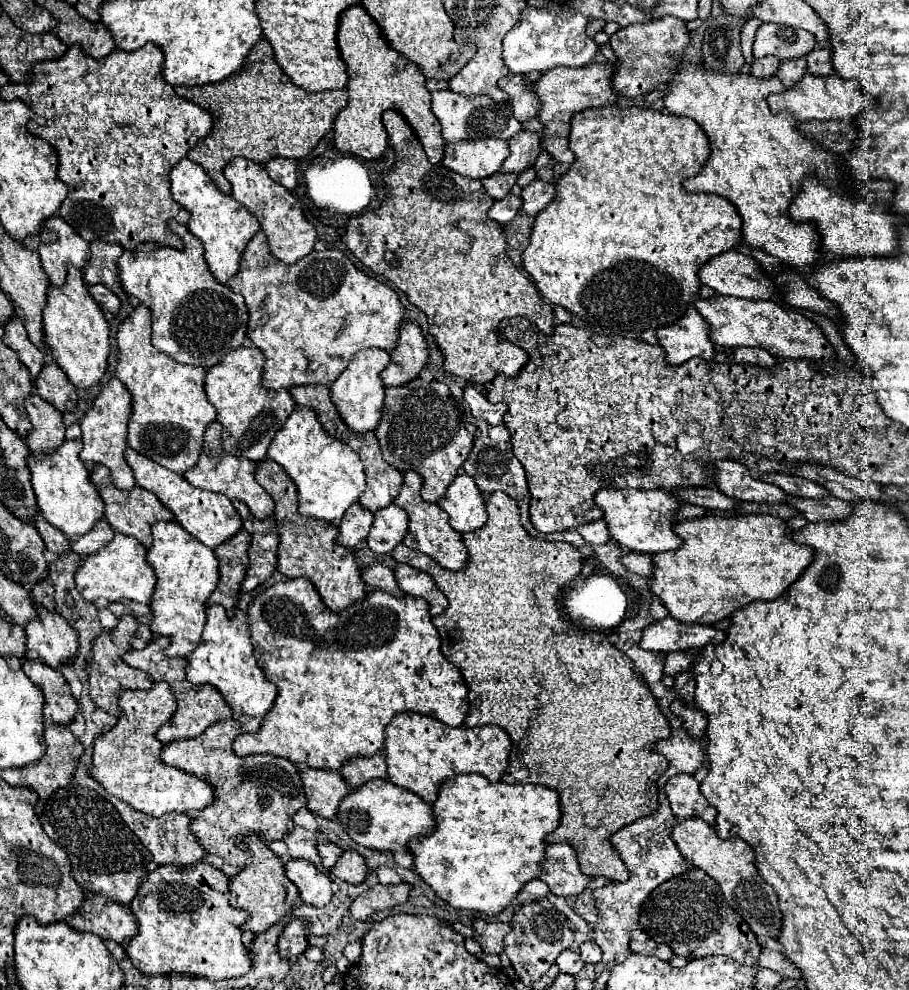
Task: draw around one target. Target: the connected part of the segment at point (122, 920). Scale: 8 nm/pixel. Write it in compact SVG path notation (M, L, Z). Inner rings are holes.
M102 895L86 897L82 909L66 919L66 923L78 931L100 935L102 941L124 943L138 933L138 921L134 913L120 903L104 899Z

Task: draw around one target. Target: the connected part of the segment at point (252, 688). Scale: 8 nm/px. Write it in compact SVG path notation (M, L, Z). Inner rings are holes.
M210 605L206 609L208 621L202 633L202 641L196 647L196 651L188 657L186 667L186 679L194 685L210 683L214 685L230 705L234 719L240 715L250 715L264 719L264 715L272 709L274 697L278 695L274 683L266 679L266 673L260 669L258 659L254 657L254 647L250 643L250 627L248 627L248 613L236 611L236 615L230 619L226 615L224 607Z

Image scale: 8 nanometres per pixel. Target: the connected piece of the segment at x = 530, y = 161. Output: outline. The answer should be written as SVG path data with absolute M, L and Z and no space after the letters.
M520 131L510 139L510 155L502 163L500 173L522 173L534 165L534 159L542 151L542 137L534 131Z

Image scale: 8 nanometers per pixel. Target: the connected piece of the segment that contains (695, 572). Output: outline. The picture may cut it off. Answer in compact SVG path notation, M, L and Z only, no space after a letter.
M710 515L686 519L674 529L678 529L684 545L654 555L654 579L650 587L668 607L670 615L682 623L714 625L754 601L780 597L812 563L816 553L814 547L794 543L786 521L772 515Z

